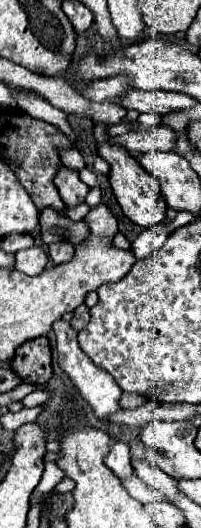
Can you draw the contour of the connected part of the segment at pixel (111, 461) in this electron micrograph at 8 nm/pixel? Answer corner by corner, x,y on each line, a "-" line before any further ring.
114,441
112,443
112,451
108,453
108,457
104,459
104,463
122,479
132,477
134,469
130,465
130,447
124,441

